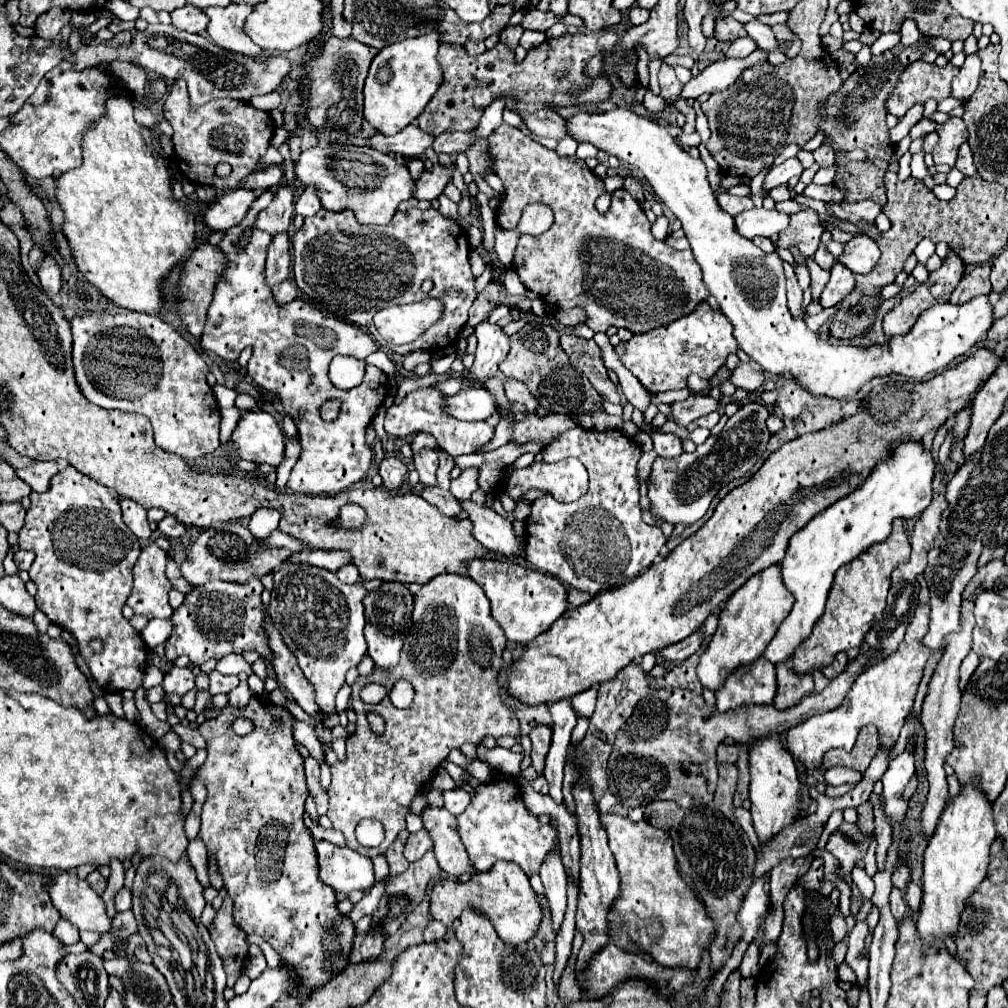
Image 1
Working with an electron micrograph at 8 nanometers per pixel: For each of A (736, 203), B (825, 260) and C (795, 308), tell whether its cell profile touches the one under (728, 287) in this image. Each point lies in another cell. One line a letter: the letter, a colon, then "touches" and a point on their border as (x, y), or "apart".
A: touches (720, 208)
B: apart
C: touches (786, 295)

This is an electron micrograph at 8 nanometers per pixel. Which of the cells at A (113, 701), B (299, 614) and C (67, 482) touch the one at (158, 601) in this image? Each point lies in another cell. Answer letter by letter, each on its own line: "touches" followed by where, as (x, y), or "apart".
A: apart
B: apart
C: touches (132, 576)

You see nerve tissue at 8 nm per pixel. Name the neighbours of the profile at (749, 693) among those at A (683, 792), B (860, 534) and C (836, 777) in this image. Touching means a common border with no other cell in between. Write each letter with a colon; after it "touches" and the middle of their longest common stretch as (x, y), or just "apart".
A: touches (741, 704)
B: touches (768, 660)
C: apart

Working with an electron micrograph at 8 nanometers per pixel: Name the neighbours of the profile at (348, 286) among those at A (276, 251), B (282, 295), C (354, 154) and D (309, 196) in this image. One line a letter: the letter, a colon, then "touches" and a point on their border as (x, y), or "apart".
A: touches (291, 255)
B: touches (295, 282)
C: touches (355, 217)
D: touches (313, 214)

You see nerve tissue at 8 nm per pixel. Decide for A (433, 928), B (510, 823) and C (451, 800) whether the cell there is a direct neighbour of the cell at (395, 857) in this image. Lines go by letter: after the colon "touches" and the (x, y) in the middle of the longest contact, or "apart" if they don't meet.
A: apart
B: apart
C: apart

